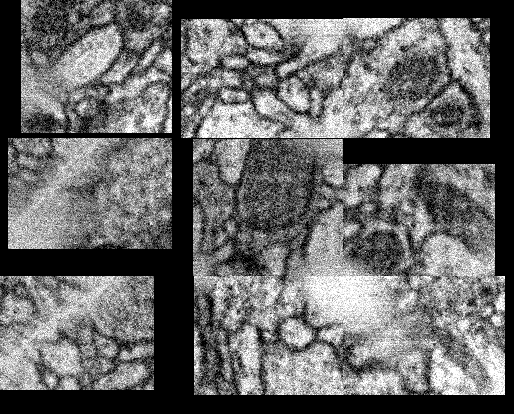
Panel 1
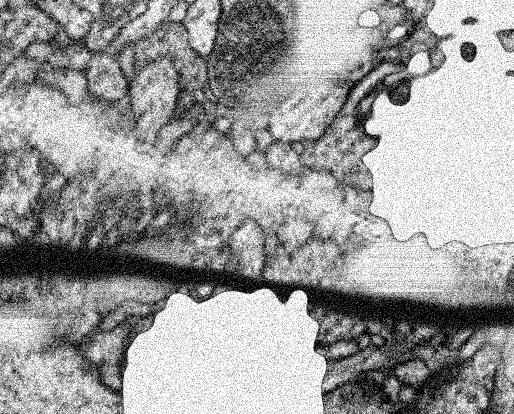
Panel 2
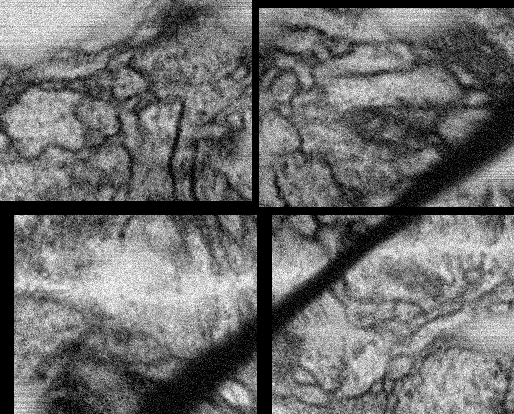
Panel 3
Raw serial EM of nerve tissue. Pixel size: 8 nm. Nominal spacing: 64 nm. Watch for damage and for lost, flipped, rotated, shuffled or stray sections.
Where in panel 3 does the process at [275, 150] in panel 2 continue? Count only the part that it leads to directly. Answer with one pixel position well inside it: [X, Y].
[281, 136]

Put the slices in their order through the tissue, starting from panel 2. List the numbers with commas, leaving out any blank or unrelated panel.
2, 1, 3

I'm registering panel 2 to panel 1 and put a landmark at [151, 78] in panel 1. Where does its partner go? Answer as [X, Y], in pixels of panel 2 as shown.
[480, 340]

